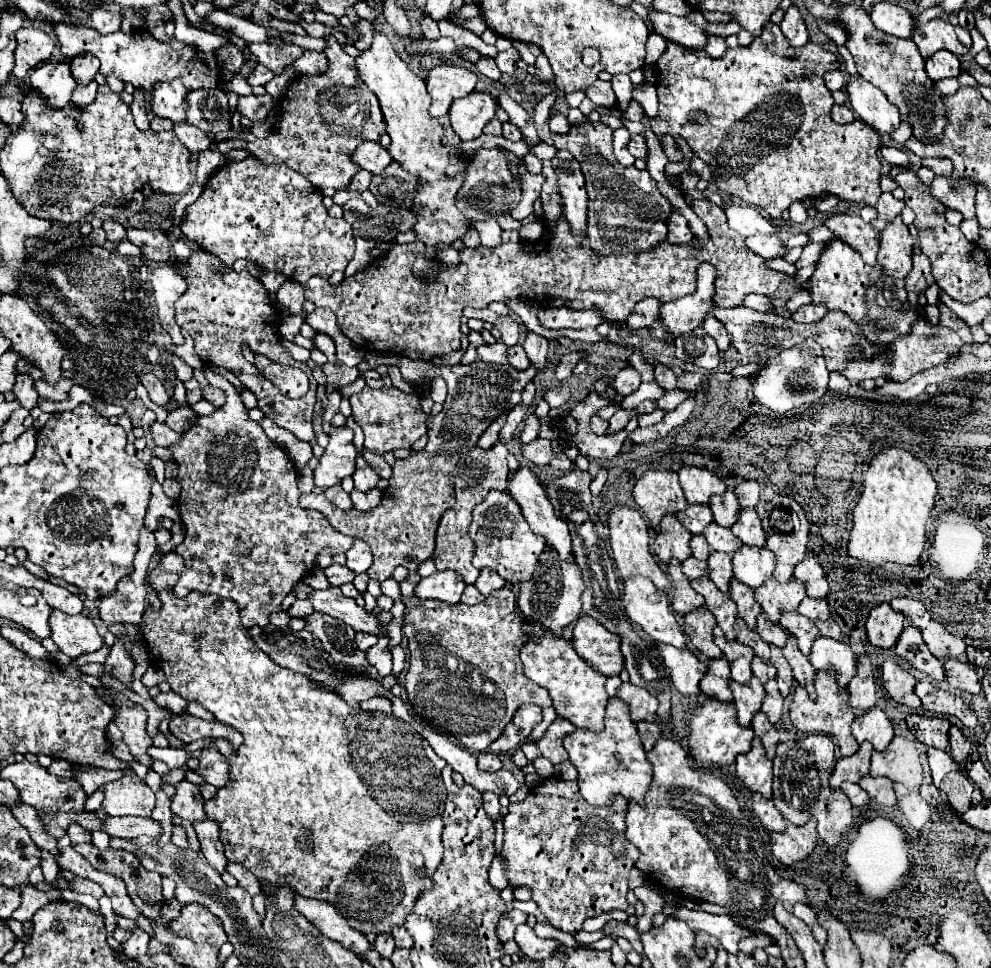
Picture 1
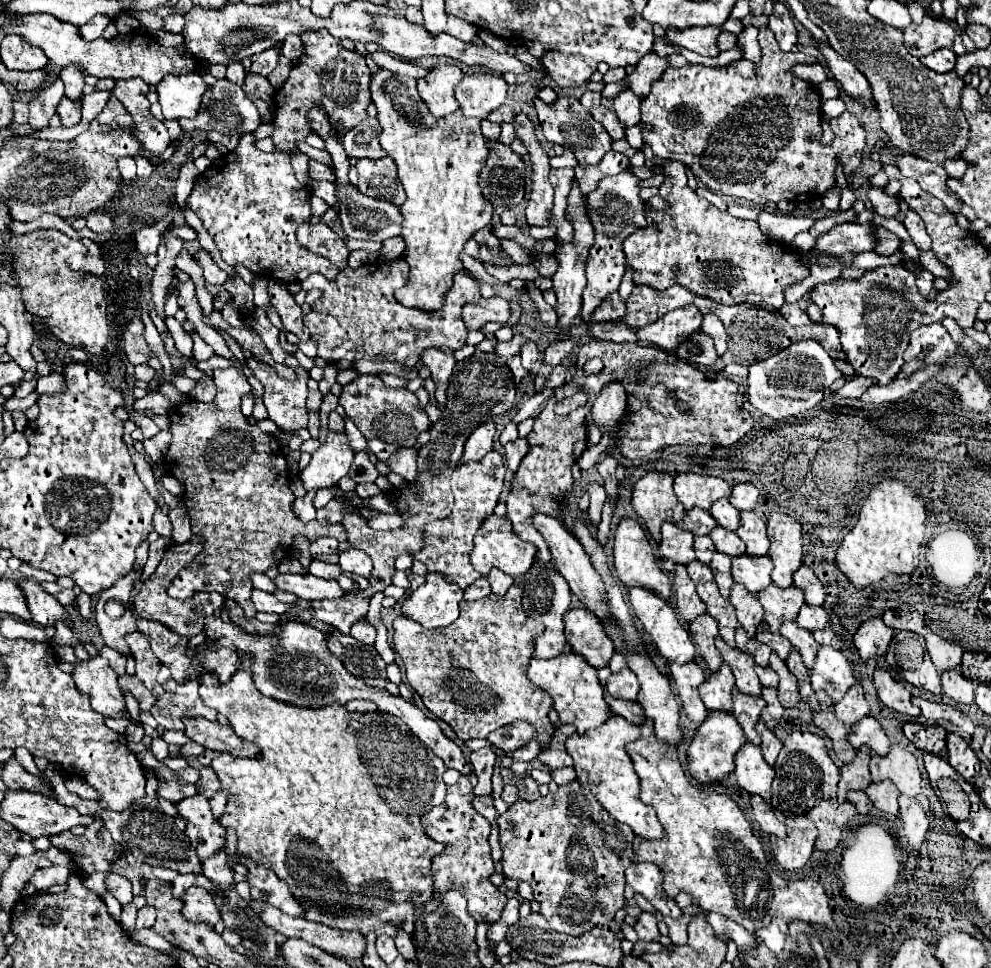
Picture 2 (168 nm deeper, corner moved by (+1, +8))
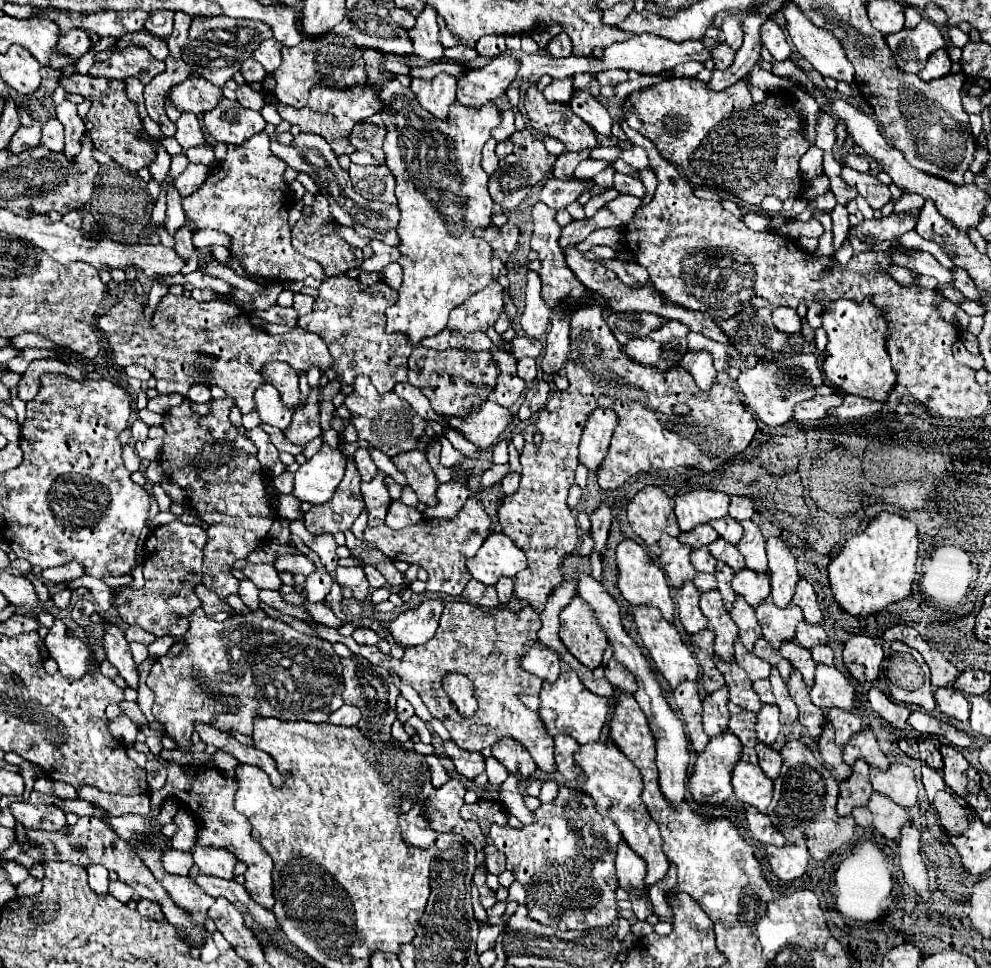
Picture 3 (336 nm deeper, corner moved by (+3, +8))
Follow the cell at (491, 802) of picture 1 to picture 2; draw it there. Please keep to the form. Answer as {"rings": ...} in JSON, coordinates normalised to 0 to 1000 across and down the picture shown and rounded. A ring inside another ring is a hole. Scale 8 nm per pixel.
{"rings":[[[496,772],[482,774],[474,780],[474,790],[482,803],[482,809],[478,813],[480,822],[496,821],[496,796],[498,796],[498,776]]]}

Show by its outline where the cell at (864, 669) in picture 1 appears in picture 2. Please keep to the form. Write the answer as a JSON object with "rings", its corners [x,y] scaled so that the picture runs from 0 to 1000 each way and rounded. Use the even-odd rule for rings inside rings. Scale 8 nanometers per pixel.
{"rings":[[[868,706],[860,708],[854,714],[852,722],[842,728],[844,741],[848,741],[848,745],[852,745],[854,749],[862,749],[868,741],[876,739],[876,735],[878,735],[878,730],[876,730],[876,724],[872,720],[872,712]]]}

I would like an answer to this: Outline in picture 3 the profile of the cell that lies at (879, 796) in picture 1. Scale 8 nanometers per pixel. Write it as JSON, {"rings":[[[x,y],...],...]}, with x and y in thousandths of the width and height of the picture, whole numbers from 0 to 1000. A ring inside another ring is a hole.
{"rings":[[[880,819],[876,836],[882,842],[882,856],[890,865],[904,869],[908,865],[910,854],[916,850],[914,838],[902,832],[902,827],[894,827],[894,823],[886,823],[886,819]]]}

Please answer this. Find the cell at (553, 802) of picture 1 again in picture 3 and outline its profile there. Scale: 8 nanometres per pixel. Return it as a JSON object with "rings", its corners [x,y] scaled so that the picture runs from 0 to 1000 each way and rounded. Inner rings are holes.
{"rings":[[[565,813],[565,819],[561,827],[547,832],[541,838],[541,850],[531,852],[529,856],[517,856],[517,854],[494,854],[494,867],[511,883],[511,898],[519,902],[519,908],[527,912],[531,918],[531,939],[533,947],[539,951],[547,951],[547,956],[555,956],[563,962],[573,960],[597,960],[597,958],[612,958],[618,956],[624,947],[624,935],[622,935],[622,918],[624,918],[624,906],[620,898],[620,881],[624,875],[624,869],[628,863],[624,861],[624,854],[614,846],[607,844],[601,838],[601,832],[597,823],[591,819],[585,819],[581,815]]]}

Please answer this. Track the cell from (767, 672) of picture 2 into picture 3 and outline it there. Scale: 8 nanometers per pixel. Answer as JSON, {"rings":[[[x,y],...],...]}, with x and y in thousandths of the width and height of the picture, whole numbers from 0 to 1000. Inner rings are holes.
{"rings":[[[761,704],[761,714],[765,716],[767,724],[769,726],[781,726],[781,718],[779,718],[779,712],[777,712],[777,704]]]}

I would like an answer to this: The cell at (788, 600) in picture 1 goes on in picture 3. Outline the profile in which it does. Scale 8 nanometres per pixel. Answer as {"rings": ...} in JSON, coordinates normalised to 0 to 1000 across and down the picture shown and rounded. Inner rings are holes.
{"rings":[[[777,619],[763,627],[763,639],[769,648],[769,658],[777,668],[785,670],[791,662],[799,662],[805,644],[809,642],[809,631],[803,625],[785,629]]]}

